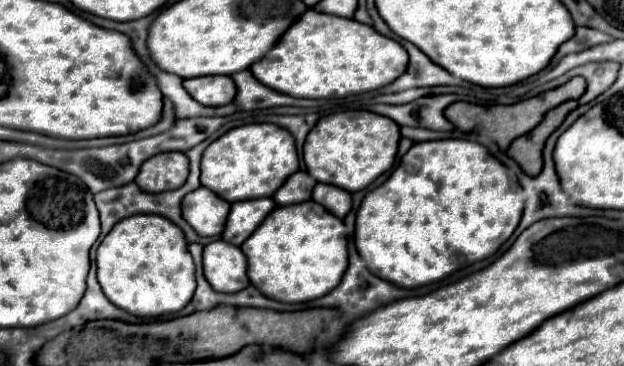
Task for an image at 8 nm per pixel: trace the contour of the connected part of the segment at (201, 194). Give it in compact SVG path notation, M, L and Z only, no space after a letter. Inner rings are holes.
M198 187L182 199L182 217L202 237L220 237L226 225L230 203L206 187Z

